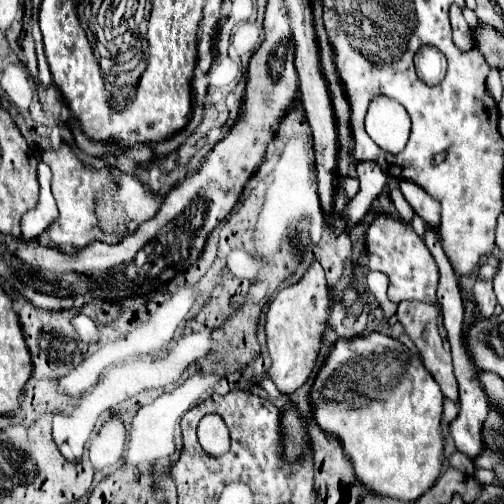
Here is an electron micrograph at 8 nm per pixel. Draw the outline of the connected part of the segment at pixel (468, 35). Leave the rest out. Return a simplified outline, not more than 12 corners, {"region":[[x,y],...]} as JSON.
{"region":[[457,4],[449,18],[454,44],[464,52],[474,46],[472,32]]}

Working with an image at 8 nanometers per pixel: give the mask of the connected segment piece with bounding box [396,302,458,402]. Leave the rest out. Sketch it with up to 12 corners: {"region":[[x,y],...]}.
{"region":[[400,302],[398,322],[444,396],[458,402],[436,304]]}

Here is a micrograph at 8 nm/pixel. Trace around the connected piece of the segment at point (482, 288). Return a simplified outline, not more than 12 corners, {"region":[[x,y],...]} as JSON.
{"region":[[478,278],[474,302],[484,318],[494,314],[492,280]]}

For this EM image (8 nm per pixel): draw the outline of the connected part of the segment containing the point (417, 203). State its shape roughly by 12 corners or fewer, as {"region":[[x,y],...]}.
{"region":[[402,180],[400,190],[416,214],[434,232],[440,204],[418,184]]}

